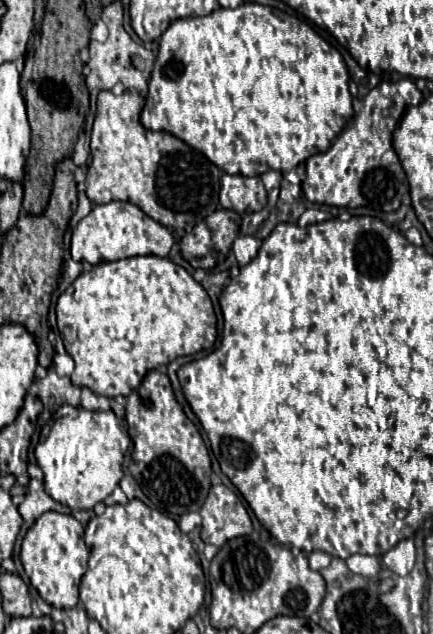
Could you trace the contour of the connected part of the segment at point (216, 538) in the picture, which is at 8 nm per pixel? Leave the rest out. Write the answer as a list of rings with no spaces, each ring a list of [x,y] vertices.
[[[223,484],[211,486],[199,514],[203,518],[201,540],[205,544],[215,544],[221,548],[227,540],[253,532],[251,518],[243,502]]]

